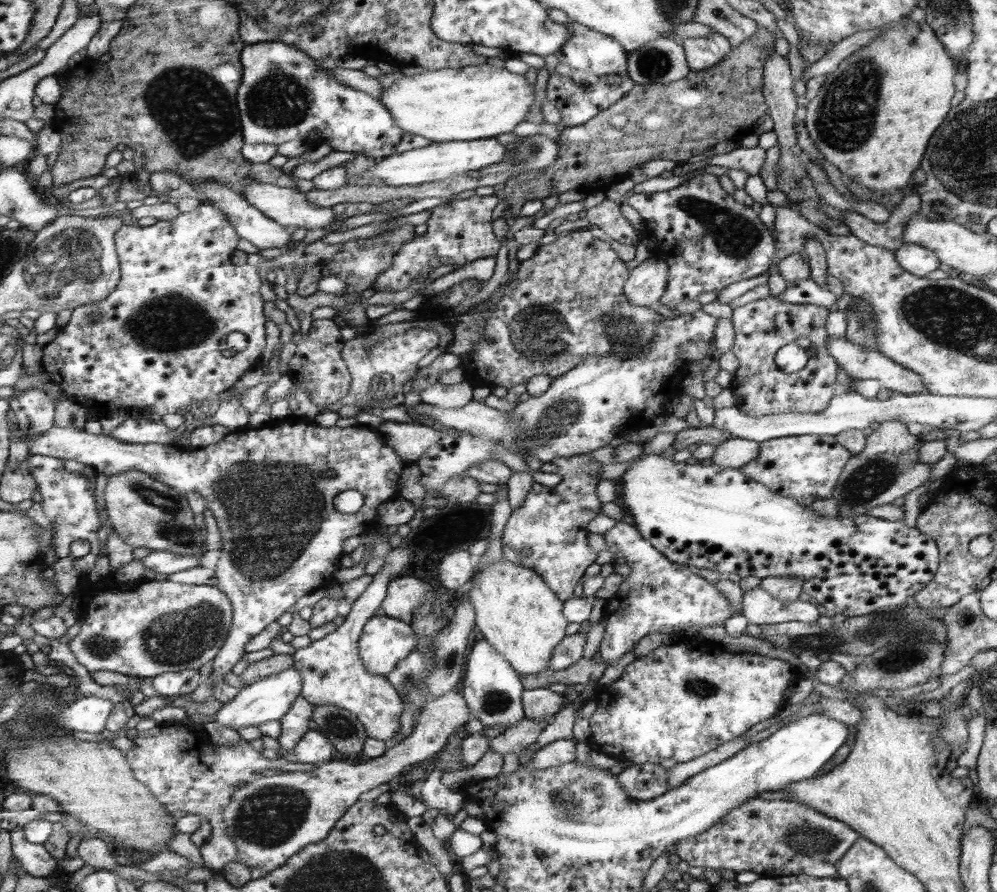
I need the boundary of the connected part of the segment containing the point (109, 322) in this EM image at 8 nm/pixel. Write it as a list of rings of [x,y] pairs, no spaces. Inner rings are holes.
[[[206,202],[198,206],[193,212],[181,213],[176,219],[170,222],[158,221],[150,226],[140,226],[138,224],[126,225],[122,223],[122,226],[116,229],[114,242],[117,255],[119,256],[119,268],[121,270],[118,287],[114,289],[112,294],[104,298],[104,300],[83,304],[82,307],[77,306],[74,308],[67,325],[59,330],[54,340],[42,347],[41,371],[50,381],[56,382],[62,390],[65,390],[68,396],[72,396],[72,400],[87,408],[92,408],[96,404],[108,404],[107,408],[110,410],[121,407],[126,409],[132,406],[132,408],[152,410],[152,412],[156,412],[156,416],[158,414],[160,416],[162,414],[178,414],[180,411],[198,413],[198,408],[202,404],[202,400],[208,400],[212,403],[214,402],[213,398],[218,396],[220,392],[224,392],[224,390],[228,391],[228,388],[232,384],[236,384],[240,380],[240,376],[250,366],[254,366],[254,362],[260,358],[260,354],[264,350],[266,330],[264,330],[264,312],[262,312],[264,300],[262,300],[262,296],[258,292],[260,290],[260,274],[259,272],[246,272],[246,274],[242,274],[242,270],[230,262],[230,254],[236,250],[240,238],[236,236],[233,223],[226,218],[224,212],[218,210],[218,207],[214,207],[212,204]],[[91,312],[97,312],[96,320],[92,320],[89,317],[91,316]],[[230,332],[242,332],[248,338],[248,345],[245,351],[235,353],[234,355],[222,351],[220,340],[226,334],[230,334]]]

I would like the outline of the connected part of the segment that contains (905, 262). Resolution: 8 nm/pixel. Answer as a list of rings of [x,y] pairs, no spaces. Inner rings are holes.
[[[903,243],[894,255],[901,266],[911,274],[917,275],[919,278],[934,272],[940,268],[941,259],[930,249],[923,246]]]

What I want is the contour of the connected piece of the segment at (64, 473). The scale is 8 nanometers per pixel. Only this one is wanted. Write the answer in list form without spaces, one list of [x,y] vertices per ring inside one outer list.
[[[31,455],[28,457],[29,469],[37,479],[39,493],[43,497],[41,503],[43,512],[46,517],[49,517],[51,521],[55,522],[52,538],[52,545],[57,552],[59,558],[70,556],[70,544],[74,540],[88,540],[90,542],[90,552],[80,558],[75,558],[73,566],[82,575],[82,582],[85,582],[86,570],[90,570],[98,556],[100,556],[100,542],[96,535],[97,531],[101,527],[100,519],[98,519],[97,503],[90,491],[90,485],[86,481],[86,477],[78,475],[78,473],[68,471],[62,459],[54,457],[47,457],[42,455]]]

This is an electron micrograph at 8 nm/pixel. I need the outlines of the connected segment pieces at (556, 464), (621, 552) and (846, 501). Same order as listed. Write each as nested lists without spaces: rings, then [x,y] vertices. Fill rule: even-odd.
[[[590,453],[542,463],[540,472],[557,472],[563,476],[562,481],[556,486],[534,483],[524,502],[512,511],[501,534],[503,557],[537,571],[563,600],[578,598],[578,586],[582,586],[598,558],[598,551],[590,546],[590,522],[603,506],[597,495],[602,467]],[[523,548],[530,548],[532,555],[521,557],[518,552]]]
[[[618,521],[606,533],[602,534],[610,552],[614,553],[612,563],[626,562],[632,569],[630,575],[623,578],[623,583],[612,598],[606,599],[603,618],[606,620],[604,638],[600,644],[600,654],[606,666],[614,666],[630,650],[634,650],[639,641],[652,634],[672,634],[684,631],[691,626],[705,627],[722,626],[731,616],[734,616],[733,604],[729,598],[712,584],[695,573],[695,568],[681,565],[666,558],[662,551],[653,545],[636,526]]]
[[[886,421],[866,437],[865,447],[862,452],[854,454],[844,468],[837,488],[833,493],[836,499],[837,516],[858,516],[868,514],[870,509],[880,505],[890,505],[896,498],[912,493],[914,489],[923,490],[929,483],[929,474],[932,464],[922,464],[919,461],[920,437],[913,435],[906,424],[900,421]]]

